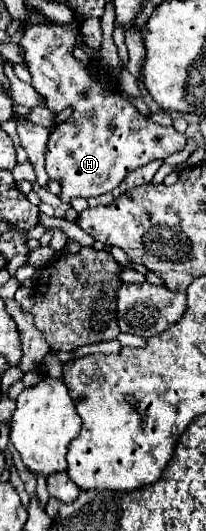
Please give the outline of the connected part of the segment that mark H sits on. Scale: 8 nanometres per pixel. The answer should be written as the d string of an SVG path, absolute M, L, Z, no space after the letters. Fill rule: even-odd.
M79 17L73 19L73 31L57 25L31 25L21 45L25 49L25 65L33 77L33 87L45 97L51 111L73 107L73 115L51 131L45 169L49 179L61 185L59 199L71 203L75 197L97 197L115 189L123 177L155 159L165 159L185 147L185 137L173 127L161 127L141 115L127 99L117 95L117 85L105 73L91 73L71 55L75 47L75 31Z

